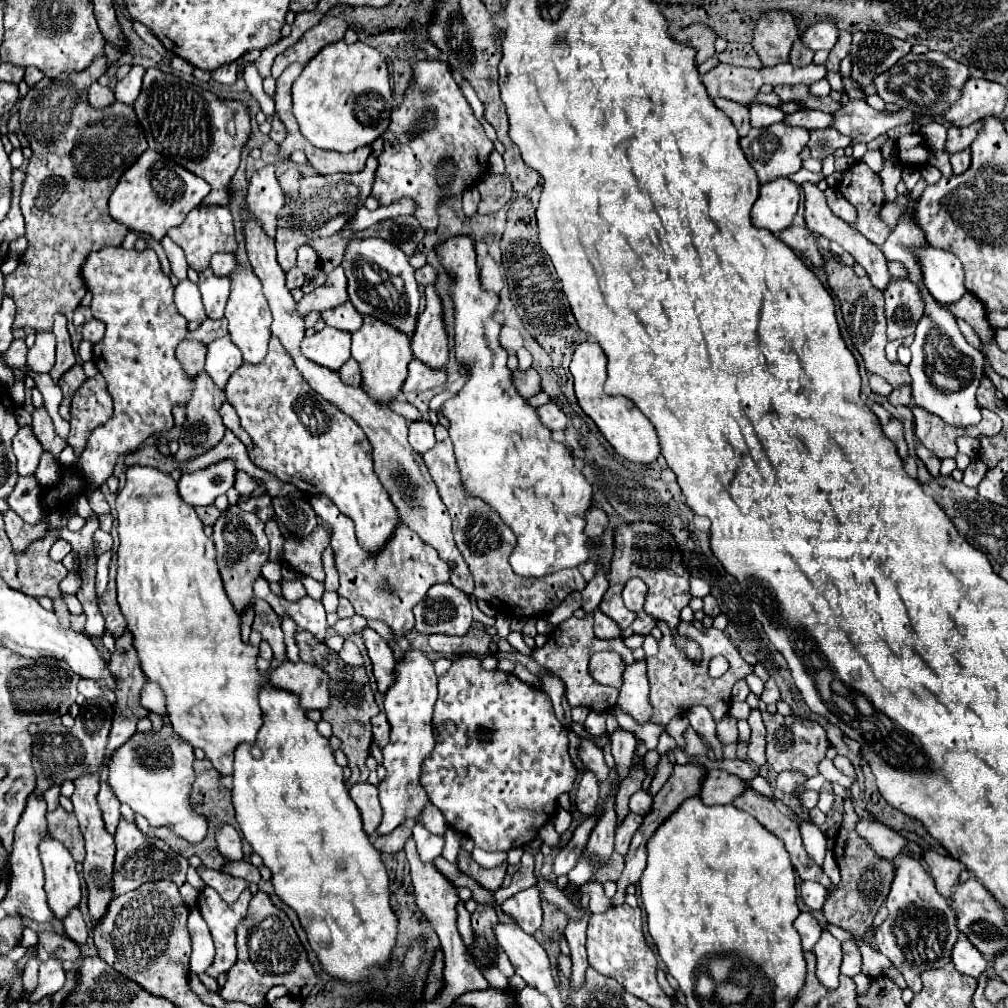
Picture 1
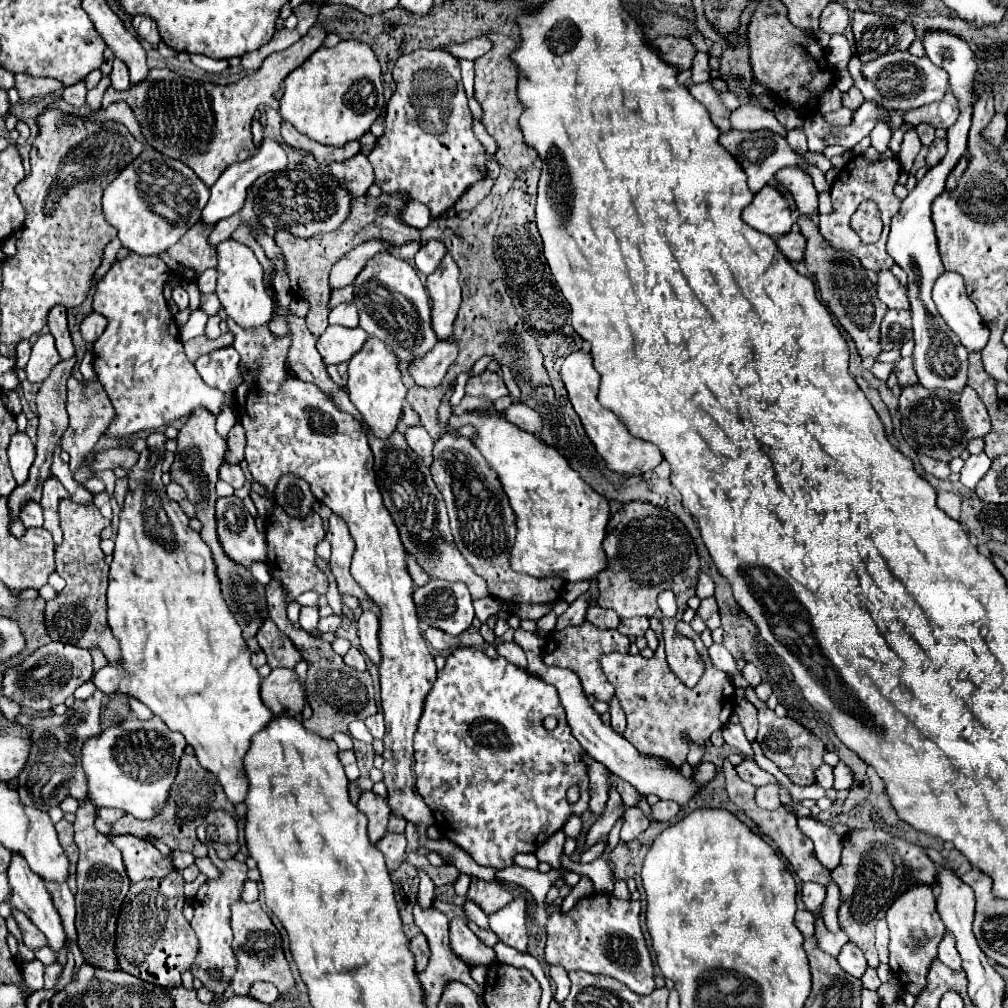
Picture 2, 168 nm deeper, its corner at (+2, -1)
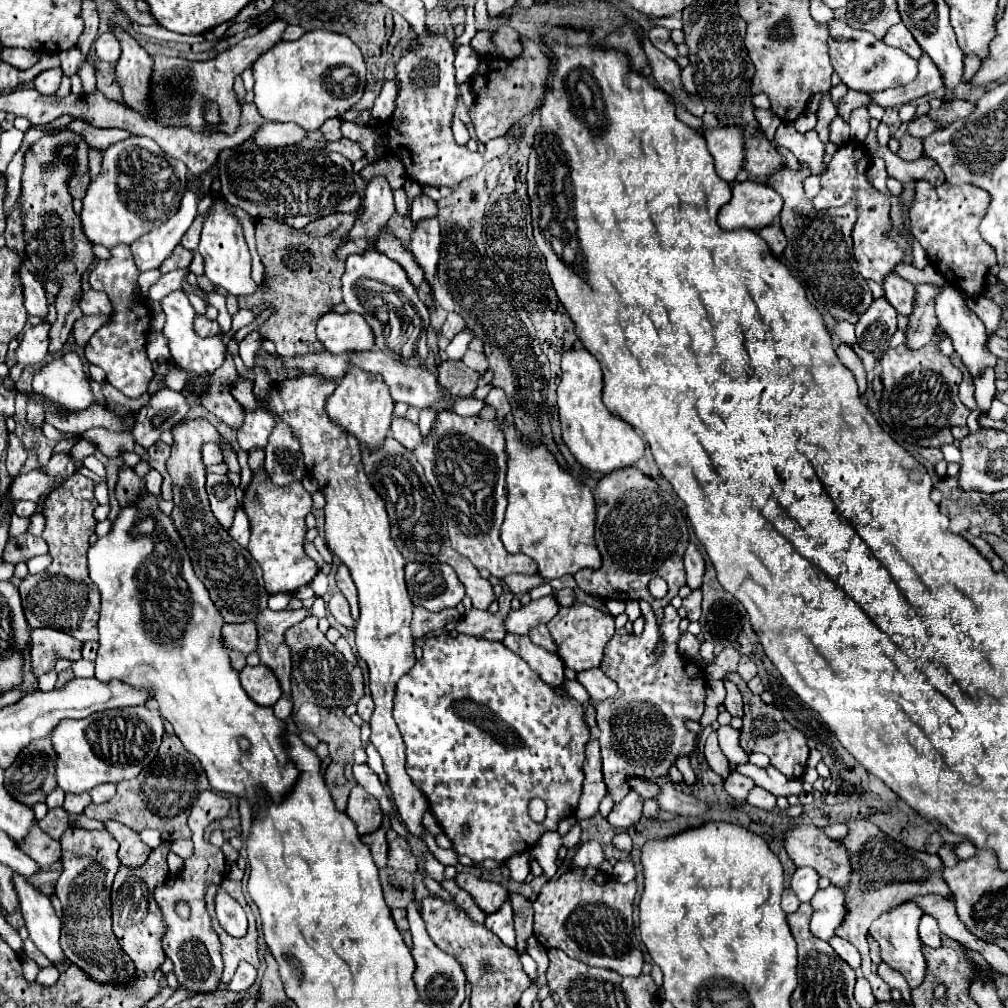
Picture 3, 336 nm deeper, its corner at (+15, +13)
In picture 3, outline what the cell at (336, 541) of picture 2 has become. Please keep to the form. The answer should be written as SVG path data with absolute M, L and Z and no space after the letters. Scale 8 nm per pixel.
M318 534L318 536L316 536L314 546L316 546L316 550L322 554L322 558L324 558L328 564L332 564L332 562L334 562L334 554L330 552L330 548L328 548L328 544L326 544L326 538L324 538L322 534Z

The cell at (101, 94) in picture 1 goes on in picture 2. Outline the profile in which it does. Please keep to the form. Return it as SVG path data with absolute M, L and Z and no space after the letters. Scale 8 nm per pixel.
M77 82L77 84L73 84L73 86L67 86L67 88L63 88L63 92L61 92L61 98L63 98L67 104L71 104L73 108L83 108L83 106L85 106L85 96L87 96L87 88L85 88L83 82Z

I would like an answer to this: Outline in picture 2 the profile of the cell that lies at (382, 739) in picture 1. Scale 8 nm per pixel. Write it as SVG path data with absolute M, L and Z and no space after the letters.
M381 712L369 716L365 720L365 724L367 724L367 728L369 728L369 732L371 732L373 738L383 738L385 736L385 724L383 724L383 714Z

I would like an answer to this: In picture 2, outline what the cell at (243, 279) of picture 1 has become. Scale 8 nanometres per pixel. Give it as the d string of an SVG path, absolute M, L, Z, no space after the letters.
M233 238L217 244L217 296L227 312L241 328L255 328L269 322L273 314L273 300L263 284L263 268L253 250Z

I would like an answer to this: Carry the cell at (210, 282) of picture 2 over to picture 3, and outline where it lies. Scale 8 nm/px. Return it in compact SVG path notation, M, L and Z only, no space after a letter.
M176 268L168 274L164 274L148 292L148 298L150 300L162 300L166 294L174 292L174 290L182 290L182 284L184 284L184 278L188 276L188 268Z

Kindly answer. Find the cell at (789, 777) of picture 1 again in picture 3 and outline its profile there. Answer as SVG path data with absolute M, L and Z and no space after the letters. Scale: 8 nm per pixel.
M732 772L732 774L728 776L728 780L724 782L726 792L728 792L732 798L736 798L736 800L746 800L748 794L750 794L750 790L752 790L754 786L756 786L756 784L754 784L748 776L742 776L742 774L738 774L738 772Z

